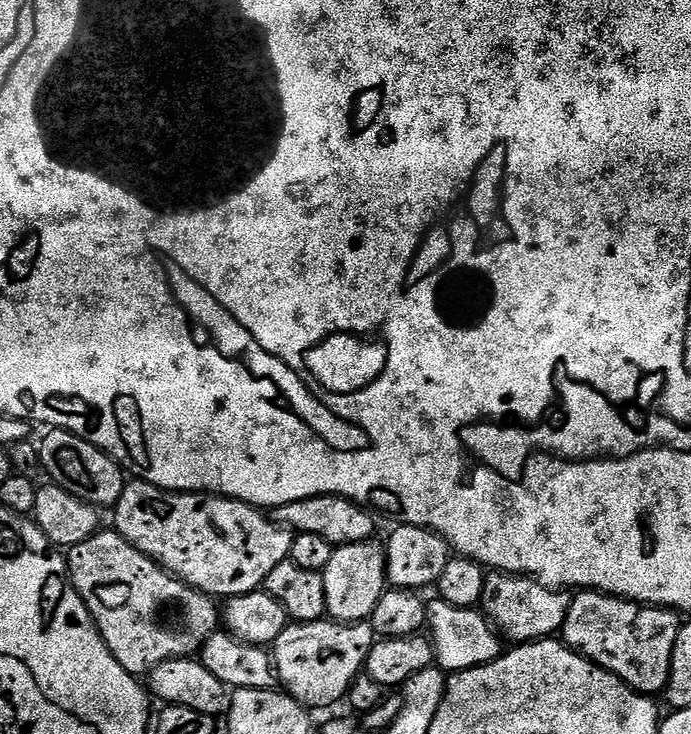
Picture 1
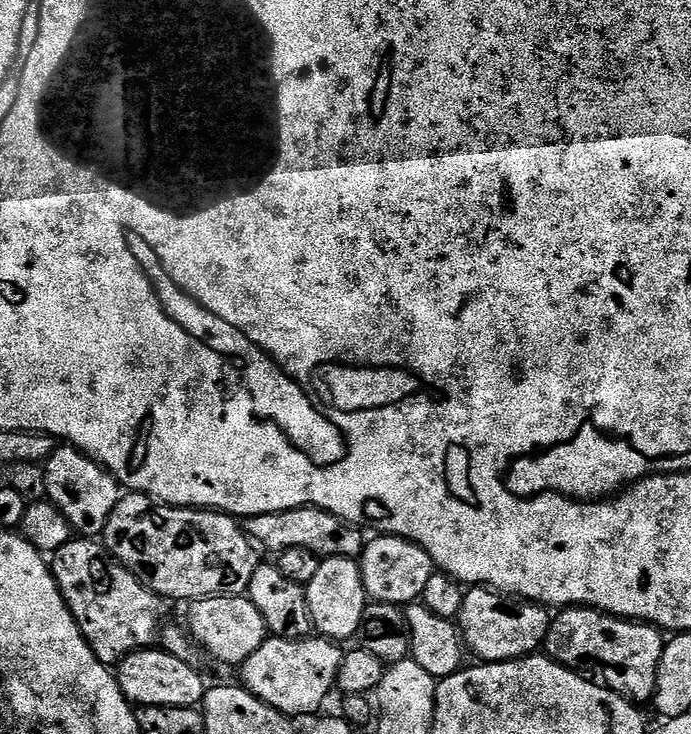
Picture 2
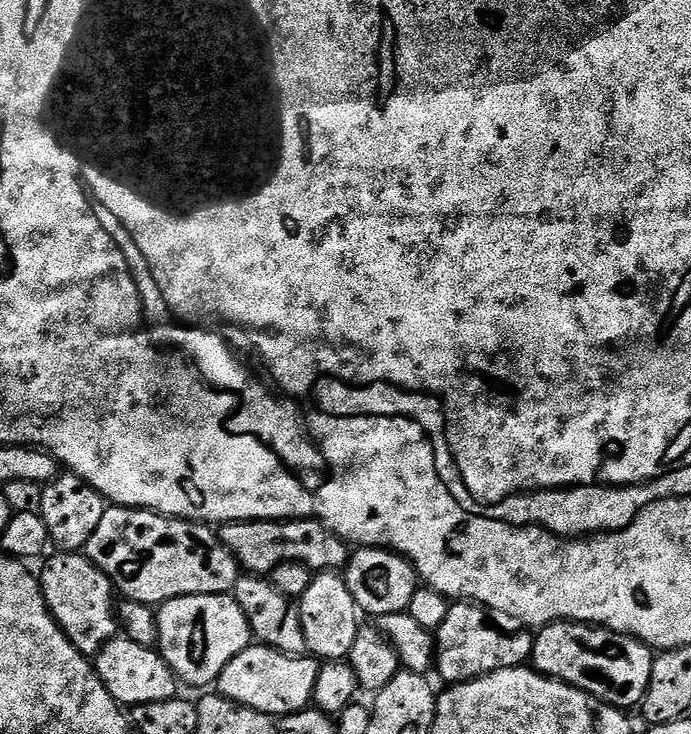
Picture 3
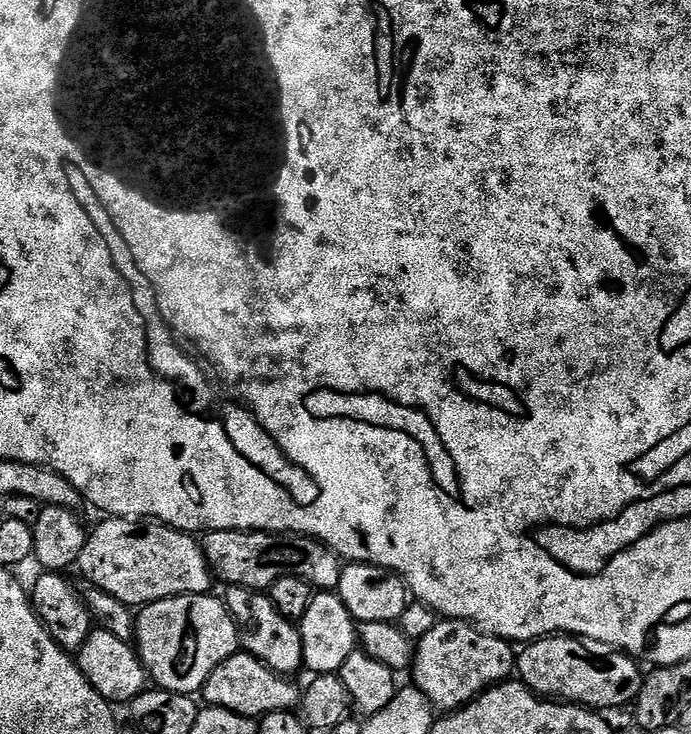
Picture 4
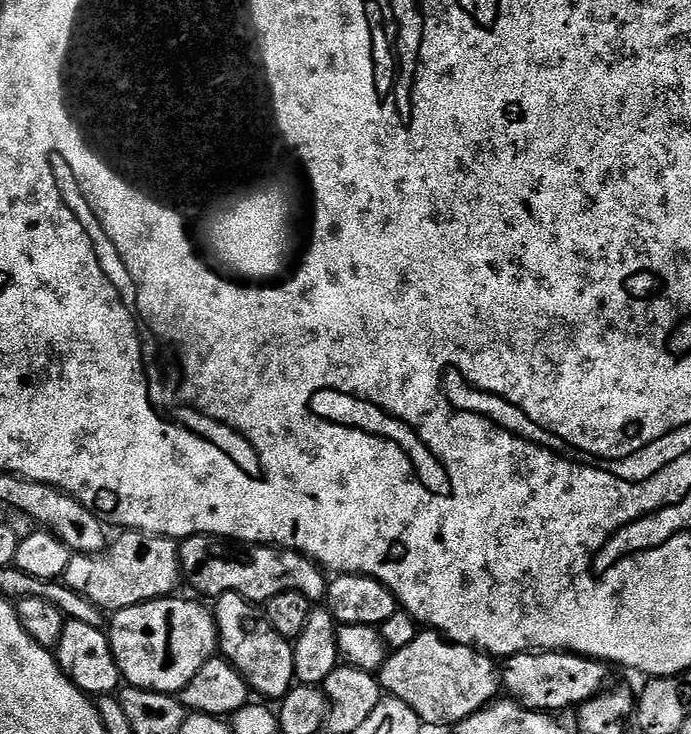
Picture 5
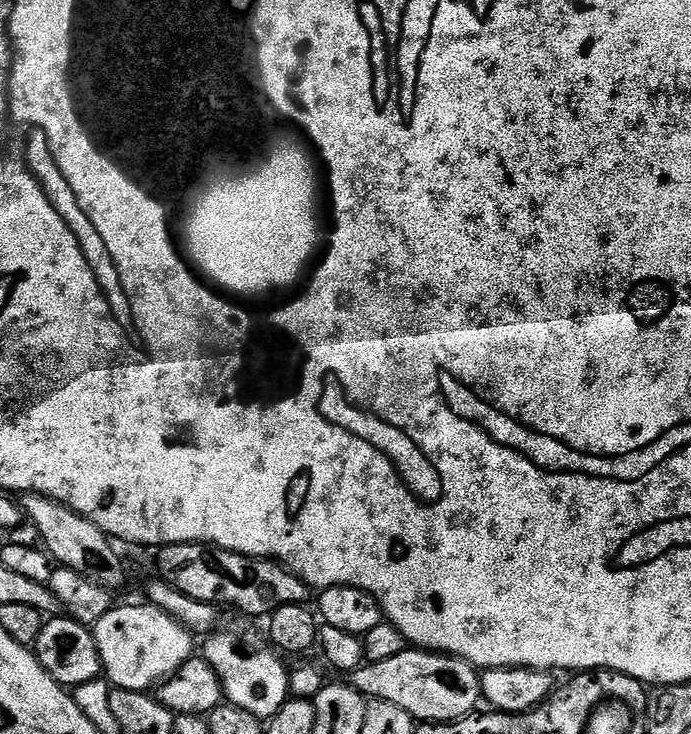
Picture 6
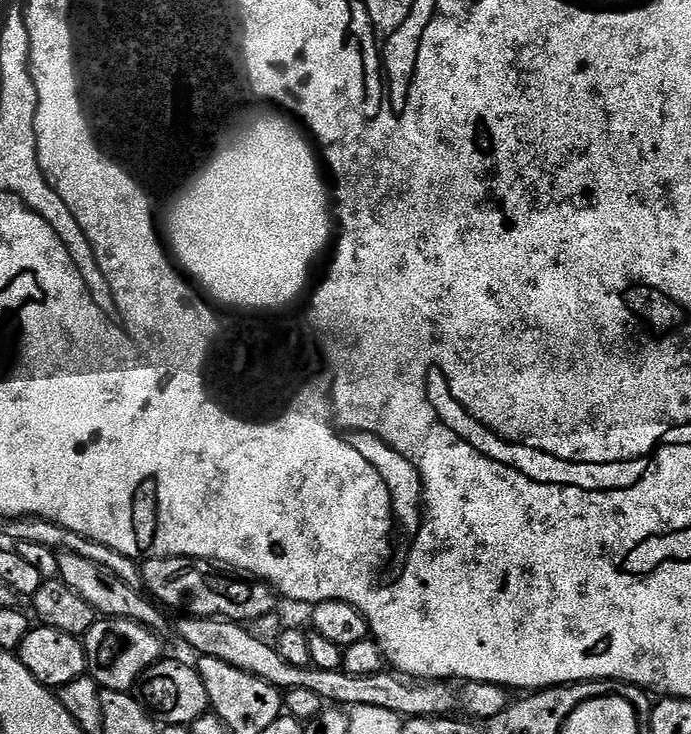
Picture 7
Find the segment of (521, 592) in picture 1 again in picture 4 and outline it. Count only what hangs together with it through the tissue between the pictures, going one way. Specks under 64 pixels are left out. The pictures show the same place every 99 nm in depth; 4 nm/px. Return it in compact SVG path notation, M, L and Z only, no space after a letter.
M441 619L422 638L414 648L414 663L410 669L410 676L413 676L415 687L420 689L420 693L428 699L428 703L437 709L448 708L444 710L459 710L466 704L472 703L481 692L488 691L489 688L505 683L508 676L513 675L514 669L518 664L518 656L514 651L513 645L507 640L501 640L499 636L489 634L481 630L477 625L467 620L449 620Z

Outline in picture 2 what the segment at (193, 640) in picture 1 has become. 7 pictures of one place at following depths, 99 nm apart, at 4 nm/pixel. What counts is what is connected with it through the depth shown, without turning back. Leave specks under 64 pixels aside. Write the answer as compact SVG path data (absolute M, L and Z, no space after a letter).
M73 538L54 553L50 567L86 642L103 664L115 665L128 653L157 643L165 619L165 601L149 592L125 564L119 564L103 543L92 538Z

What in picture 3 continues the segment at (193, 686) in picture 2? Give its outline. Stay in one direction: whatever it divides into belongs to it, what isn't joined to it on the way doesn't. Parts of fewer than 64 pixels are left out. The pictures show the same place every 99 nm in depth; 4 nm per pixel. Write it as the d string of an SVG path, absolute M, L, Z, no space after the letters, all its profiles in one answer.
M114 638L101 652L94 657L96 675L100 677L108 688L108 693L113 696L117 704L129 706L143 706L162 702L163 700L177 699L178 681L170 666L164 661L159 651L138 646L136 642L127 638Z

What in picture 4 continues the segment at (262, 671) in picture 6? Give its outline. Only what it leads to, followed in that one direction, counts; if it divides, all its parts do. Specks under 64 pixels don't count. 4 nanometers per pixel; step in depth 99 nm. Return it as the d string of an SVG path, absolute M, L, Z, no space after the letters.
M235 586L227 589L222 599L228 605L228 613L236 623L236 633L240 636L240 648L257 656L270 670L280 673L285 678L295 677L296 671L304 668L302 638L300 629L293 621L284 617L275 606L270 595L263 591L252 592L249 588Z

